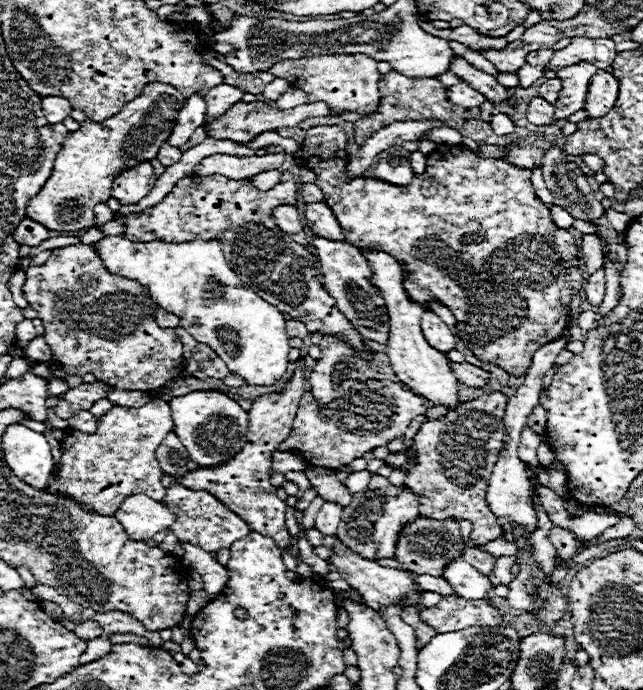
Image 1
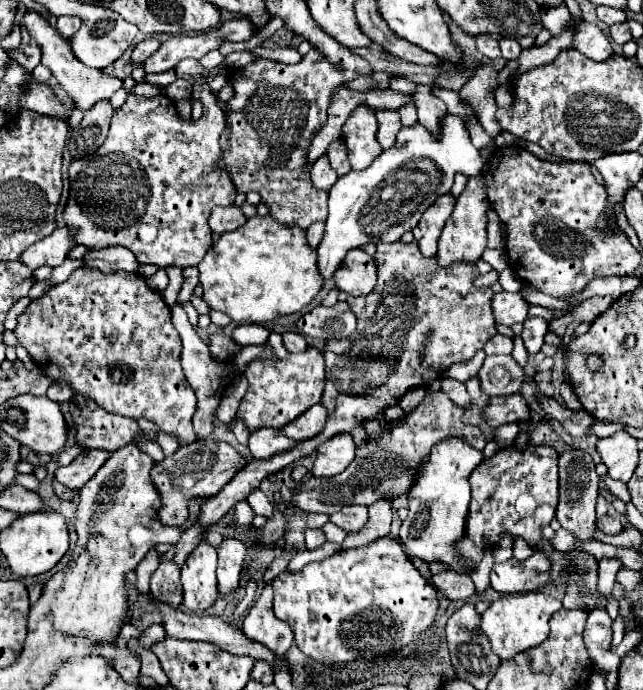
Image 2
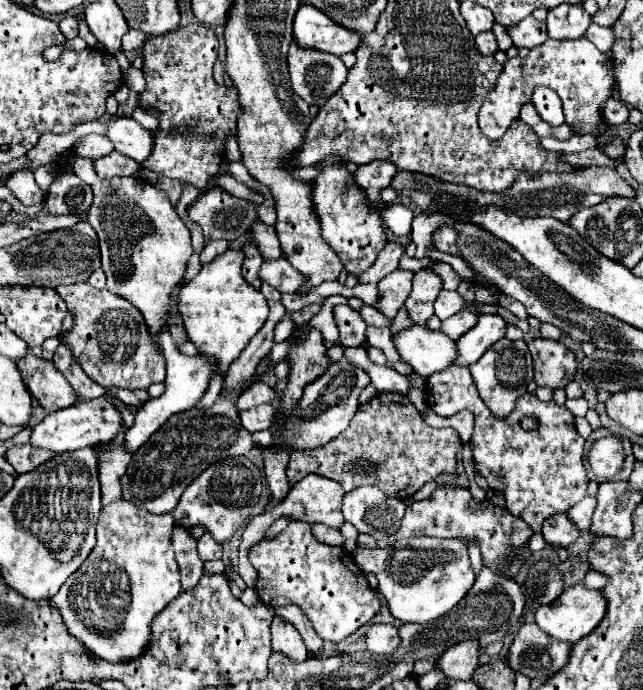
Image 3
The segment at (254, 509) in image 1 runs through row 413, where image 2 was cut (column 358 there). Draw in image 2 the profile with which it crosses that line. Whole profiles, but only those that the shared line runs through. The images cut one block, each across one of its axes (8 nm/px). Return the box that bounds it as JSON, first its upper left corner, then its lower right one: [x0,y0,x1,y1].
[334,250,376,296]

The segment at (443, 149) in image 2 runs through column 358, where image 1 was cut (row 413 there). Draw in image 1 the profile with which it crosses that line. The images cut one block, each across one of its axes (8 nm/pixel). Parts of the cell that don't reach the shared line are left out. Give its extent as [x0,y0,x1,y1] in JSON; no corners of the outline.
[170,392,248,466]

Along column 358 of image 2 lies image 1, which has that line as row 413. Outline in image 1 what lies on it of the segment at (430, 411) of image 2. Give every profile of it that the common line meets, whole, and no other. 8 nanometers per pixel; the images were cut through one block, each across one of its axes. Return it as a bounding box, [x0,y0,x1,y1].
[404,392,508,546]

